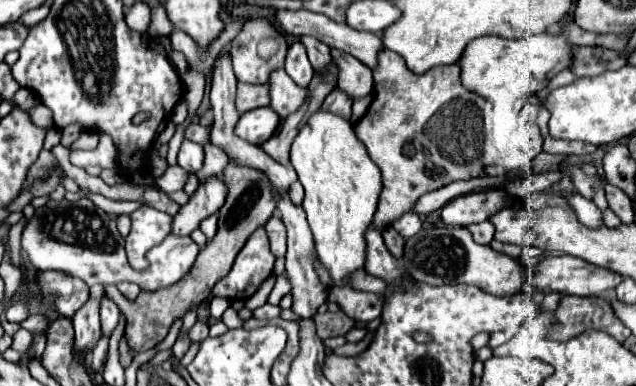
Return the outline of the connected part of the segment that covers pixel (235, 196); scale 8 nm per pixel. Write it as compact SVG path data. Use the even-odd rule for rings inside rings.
M231 159L223 171L223 179L225 179L225 183L229 183L229 195L227 195L225 205L219 211L217 235L213 237L211 243L205 245L205 249L199 251L195 265L181 281L173 283L171 287L163 287L159 291L141 291L135 301L127 301L115 285L105 285L105 295L111 297L127 317L125 339L137 353L149 351L157 343L161 343L169 333L171 323L177 317L183 317L189 307L199 305L211 293L213 285L231 271L231 265L233 265L237 253L243 249L243 245L251 237L251 233L255 229L263 227L277 209L279 195L273 193L273 185L263 171L239 165Z

